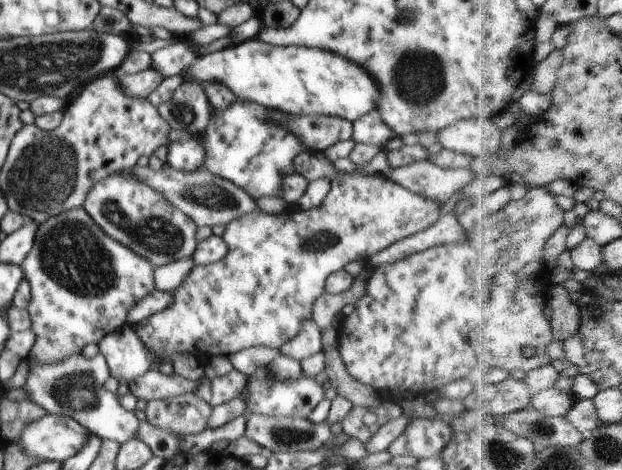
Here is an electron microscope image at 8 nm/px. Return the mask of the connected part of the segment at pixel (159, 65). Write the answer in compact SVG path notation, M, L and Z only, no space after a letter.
M180 39L176 44L167 46L151 54L151 66L165 79L176 75L182 76L185 70L198 58L192 46L186 39Z

